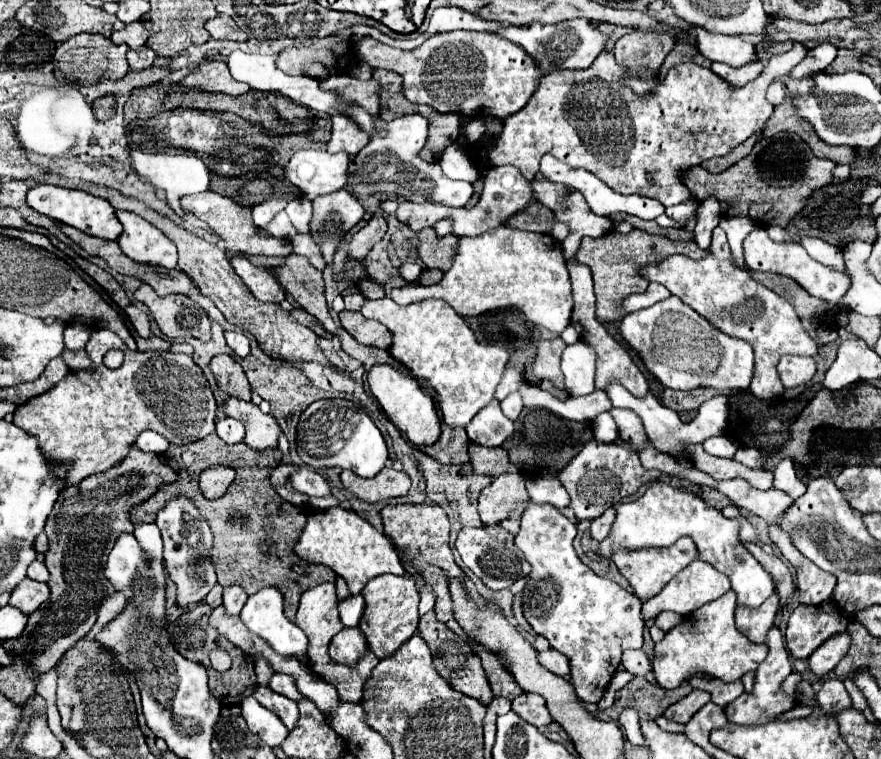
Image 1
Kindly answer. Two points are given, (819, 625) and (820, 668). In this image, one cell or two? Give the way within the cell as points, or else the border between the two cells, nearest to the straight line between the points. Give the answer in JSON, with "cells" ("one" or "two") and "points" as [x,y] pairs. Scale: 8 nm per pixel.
{"cells":"two","points":[[807,660],[824,641],[827,641],[836,633],[847,630]]}

